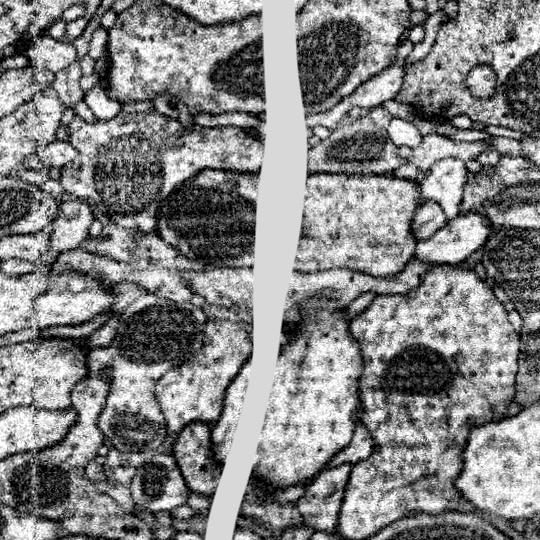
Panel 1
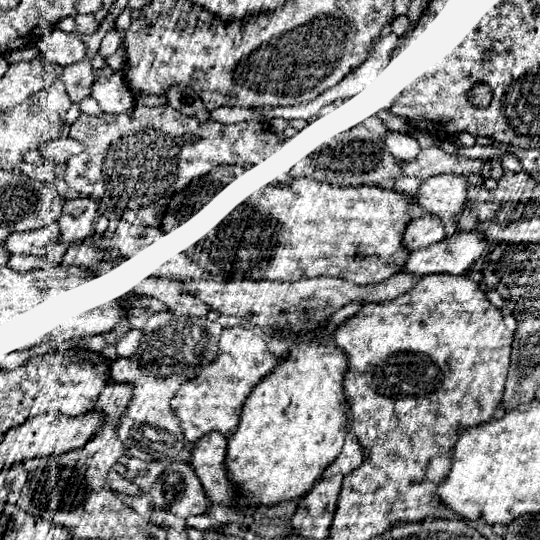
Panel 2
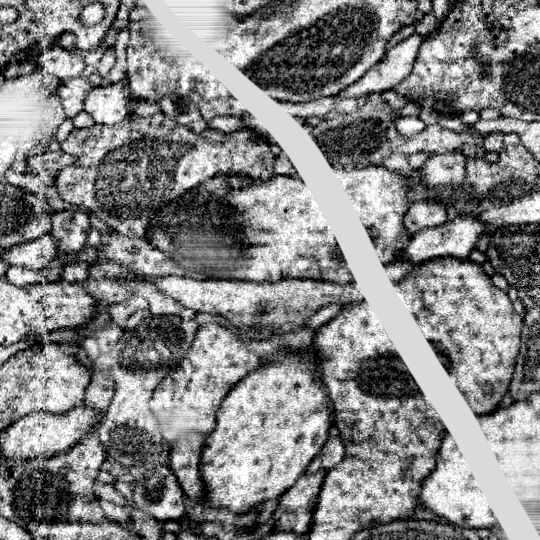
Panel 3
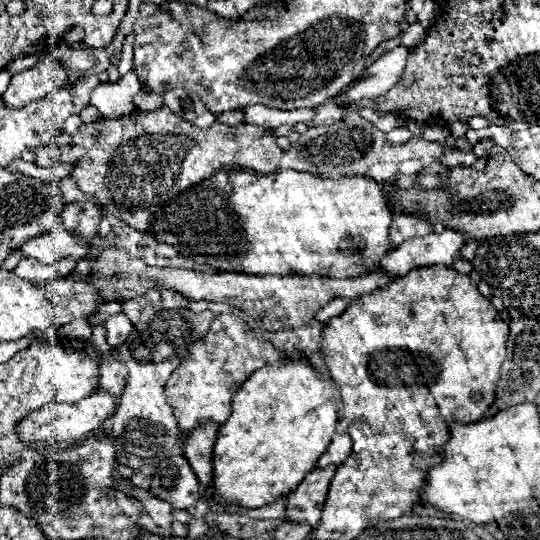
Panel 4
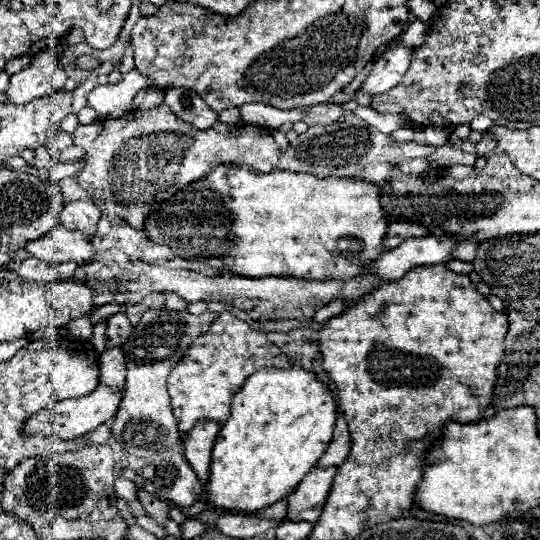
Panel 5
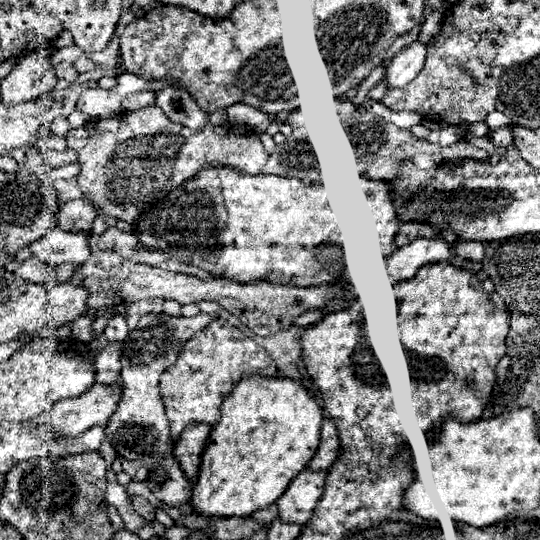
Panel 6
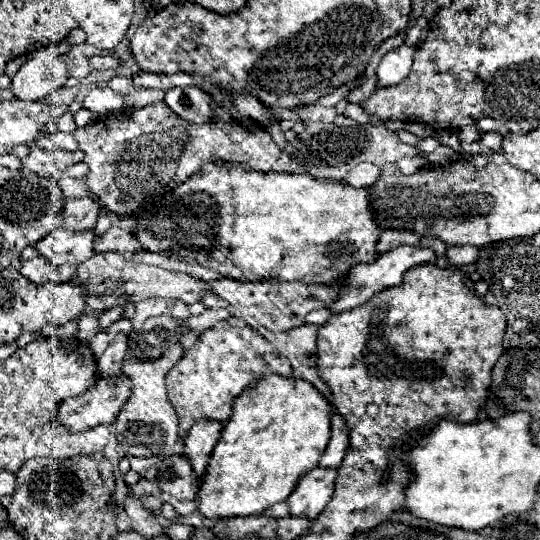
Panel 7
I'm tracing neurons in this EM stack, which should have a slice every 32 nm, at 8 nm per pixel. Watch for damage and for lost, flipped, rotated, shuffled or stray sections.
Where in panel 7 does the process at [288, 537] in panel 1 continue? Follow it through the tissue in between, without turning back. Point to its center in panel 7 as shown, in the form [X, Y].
[289, 529]

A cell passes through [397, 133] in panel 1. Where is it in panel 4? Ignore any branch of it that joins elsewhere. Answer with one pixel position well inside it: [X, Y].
[400, 135]

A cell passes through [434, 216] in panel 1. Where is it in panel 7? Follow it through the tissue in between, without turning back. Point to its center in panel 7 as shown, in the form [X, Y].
[391, 239]

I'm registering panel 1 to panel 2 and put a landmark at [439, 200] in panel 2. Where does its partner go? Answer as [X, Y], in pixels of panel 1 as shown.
[439, 187]

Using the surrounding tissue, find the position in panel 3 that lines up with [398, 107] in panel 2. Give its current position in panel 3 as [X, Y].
[405, 86]

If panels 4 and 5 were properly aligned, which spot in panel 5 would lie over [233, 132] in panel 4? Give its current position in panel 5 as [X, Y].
[233, 132]

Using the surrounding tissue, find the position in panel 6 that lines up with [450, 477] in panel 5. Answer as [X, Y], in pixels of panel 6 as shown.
[454, 476]

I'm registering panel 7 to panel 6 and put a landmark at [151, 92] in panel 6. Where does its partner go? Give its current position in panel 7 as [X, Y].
[160, 89]

